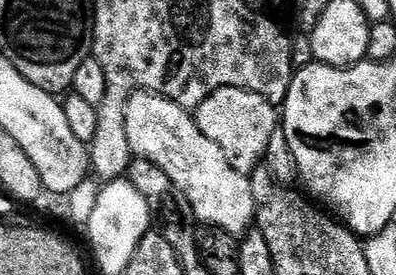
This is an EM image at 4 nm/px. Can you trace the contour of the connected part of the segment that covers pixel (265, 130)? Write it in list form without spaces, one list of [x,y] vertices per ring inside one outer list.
[[[222,87],[214,91],[194,111],[196,125],[206,135],[214,139],[218,147],[230,159],[230,163],[239,173],[248,175],[267,158],[272,137],[277,136],[282,117],[271,100],[249,89]]]

